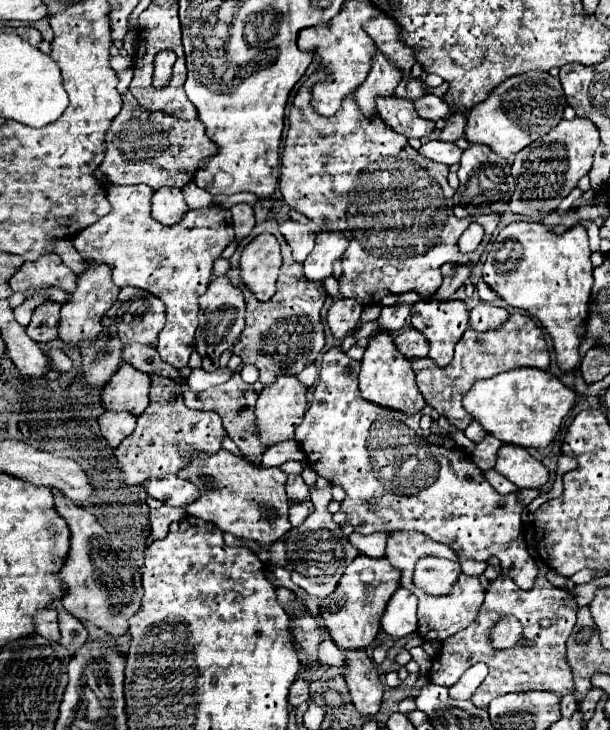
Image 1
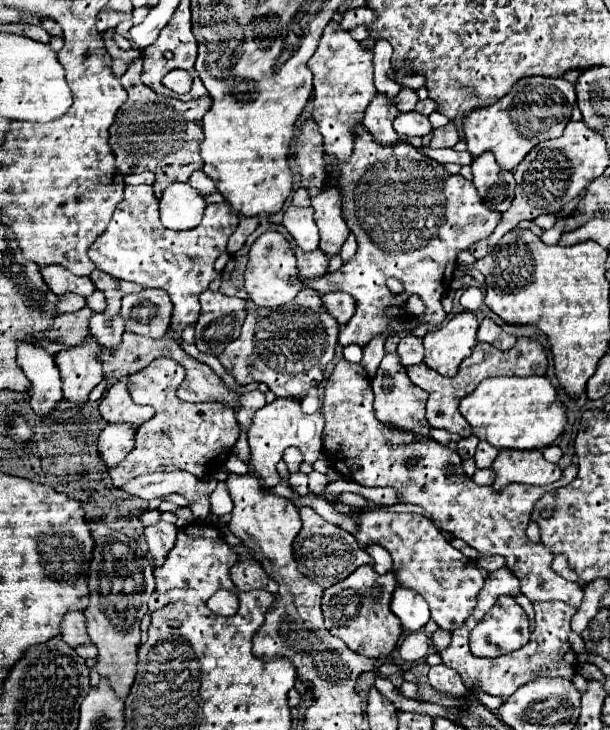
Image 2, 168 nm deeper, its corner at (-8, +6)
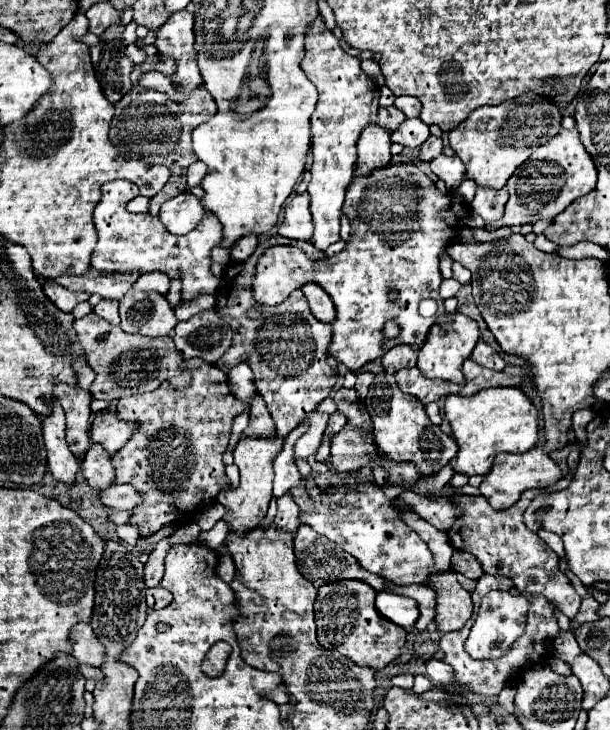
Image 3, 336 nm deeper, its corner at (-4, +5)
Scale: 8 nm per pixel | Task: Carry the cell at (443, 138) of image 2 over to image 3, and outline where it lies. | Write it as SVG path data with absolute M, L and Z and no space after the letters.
M428 137L428 141L424 141L420 151L418 151L418 159L420 161L432 161L440 153L442 153L442 139L440 137Z

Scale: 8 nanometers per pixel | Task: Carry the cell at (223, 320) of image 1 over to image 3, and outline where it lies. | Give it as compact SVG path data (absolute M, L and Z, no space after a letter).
M214 309L202 311L174 327L174 345L184 359L200 357L214 365L230 343L230 325L224 325Z

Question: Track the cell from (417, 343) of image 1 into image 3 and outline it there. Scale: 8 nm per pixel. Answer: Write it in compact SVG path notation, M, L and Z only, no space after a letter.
M396 345L382 357L382 367L386 373L396 373L404 367L416 365L416 351L410 345Z

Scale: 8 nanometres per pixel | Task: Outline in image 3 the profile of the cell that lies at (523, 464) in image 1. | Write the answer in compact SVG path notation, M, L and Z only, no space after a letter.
M534 447L522 455L514 455L514 453L500 453L494 459L494 467L492 471L484 477L484 481L480 483L480 493L488 499L488 503L502 511L508 509L510 505L514 505L514 501L518 501L520 493L524 493L526 489L532 487L546 487L546 485L554 485L558 479L562 479L562 471L560 467L550 459L548 453L544 453L542 447Z

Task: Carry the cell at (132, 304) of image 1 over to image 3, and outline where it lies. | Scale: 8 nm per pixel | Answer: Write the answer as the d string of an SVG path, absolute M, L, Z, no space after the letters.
M130 289L120 301L120 319L122 331L150 337L168 335L178 323L174 309L164 295L134 289Z

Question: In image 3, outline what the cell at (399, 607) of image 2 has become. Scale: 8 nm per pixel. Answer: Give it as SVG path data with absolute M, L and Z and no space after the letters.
M382 591L376 595L376 609L382 617L404 629L412 629L418 619L418 603L410 597L396 595L390 591Z

